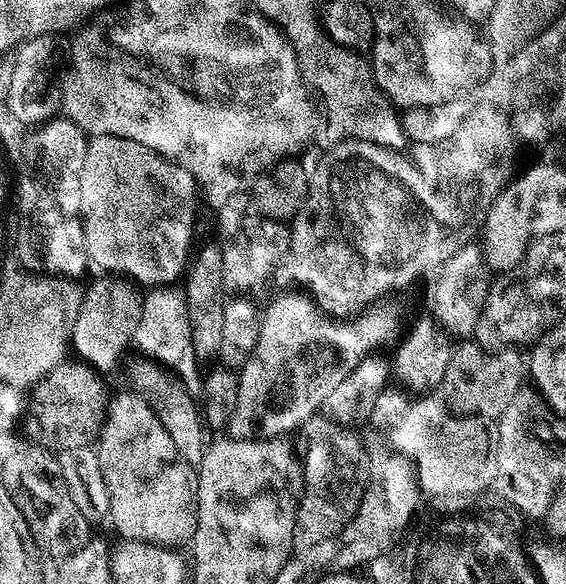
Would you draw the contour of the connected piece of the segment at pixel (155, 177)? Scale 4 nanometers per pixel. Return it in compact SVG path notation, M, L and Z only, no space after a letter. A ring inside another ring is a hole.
M109 134L93 137L88 143L86 164L82 168L80 213L84 220L84 250L88 254L89 263L105 270L108 276L119 276L141 287L146 286L144 288L171 287L174 283L172 281L180 273L183 275L189 265L196 198L198 202L197 184L181 166L165 162L159 154L153 154L134 140L115 138Z

